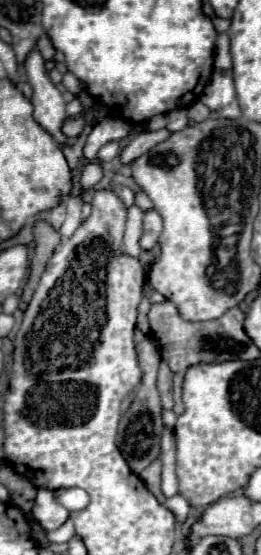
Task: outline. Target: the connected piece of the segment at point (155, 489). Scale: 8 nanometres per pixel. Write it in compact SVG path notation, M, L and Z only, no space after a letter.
M154 460L144 472L140 472L140 478L146 482L148 490L150 490L160 502L164 502L166 498L164 498L164 494L162 494L162 490L160 490L160 470L162 470L162 462L160 462L160 460Z

